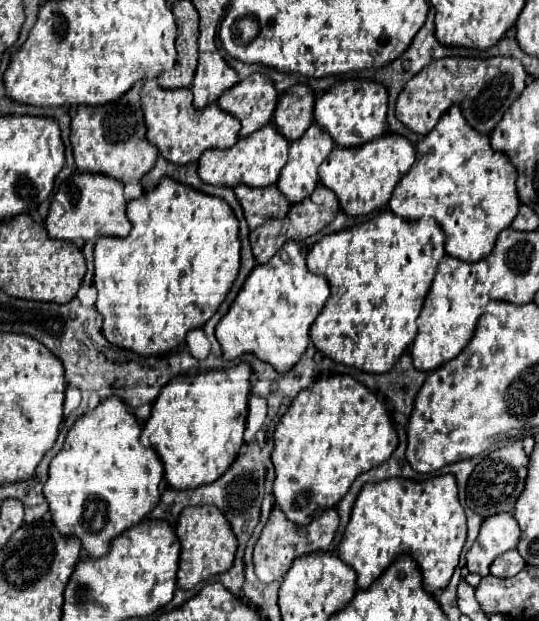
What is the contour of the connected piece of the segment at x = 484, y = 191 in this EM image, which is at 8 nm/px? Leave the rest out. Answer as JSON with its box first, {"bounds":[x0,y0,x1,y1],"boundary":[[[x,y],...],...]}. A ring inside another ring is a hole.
{"bounds":[388,106,518,262],"boundary":[[[452,106],[416,146],[416,162],[398,182],[388,202],[388,210],[404,220],[434,218],[444,236],[446,252],[464,262],[486,258],[498,234],[510,226],[518,214],[516,194],[518,172],[512,162],[490,148],[490,138],[466,124],[458,106]]]}

